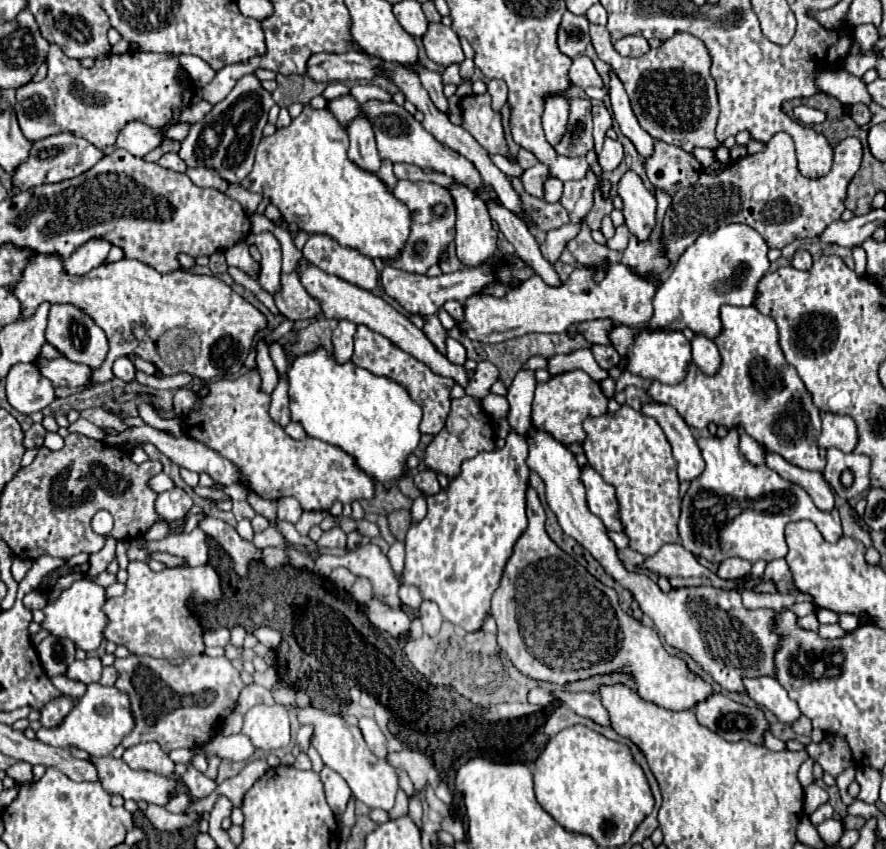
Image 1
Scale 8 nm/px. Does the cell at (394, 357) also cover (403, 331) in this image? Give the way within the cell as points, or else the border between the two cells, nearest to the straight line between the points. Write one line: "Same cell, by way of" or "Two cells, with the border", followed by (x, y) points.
Two cells, with the border (374, 332), (379, 332), (382, 336), (388, 338), (390, 342), (396, 344), (398, 348), (408, 352), (408, 354), (422, 362)

